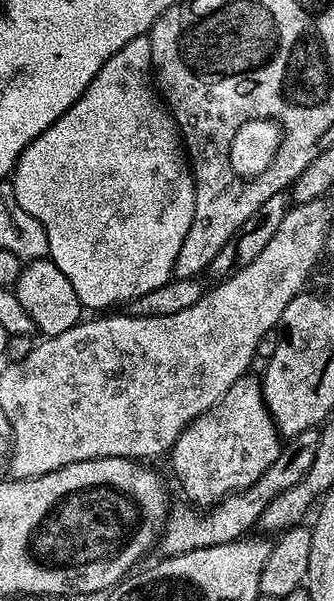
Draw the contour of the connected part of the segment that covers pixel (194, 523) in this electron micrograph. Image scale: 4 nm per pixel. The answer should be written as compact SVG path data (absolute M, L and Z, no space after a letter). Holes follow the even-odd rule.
M305 430L283 445L280 456L272 460L272 468L256 480L248 488L222 498L216 505L205 512L190 504L175 505L167 513L166 524L162 527L162 535L158 537L156 550L162 558L180 556L184 552L192 552L200 548L212 548L216 544L228 544L238 538L245 538L257 527L260 516L280 492L288 492L312 468L312 460L316 457L318 430ZM178 506L178 507L177 507ZM251 529L251 530L250 530Z

